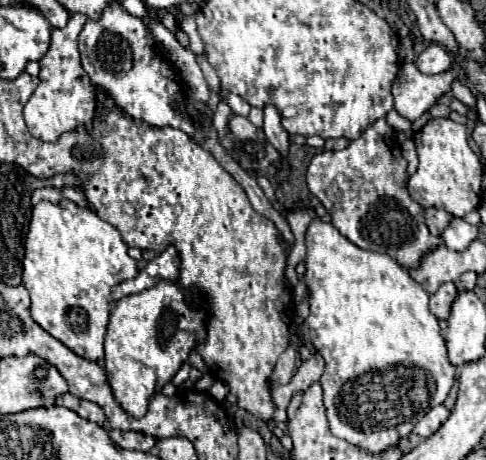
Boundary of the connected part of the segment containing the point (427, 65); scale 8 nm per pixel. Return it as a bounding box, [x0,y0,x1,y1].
[415,44,453,74]

